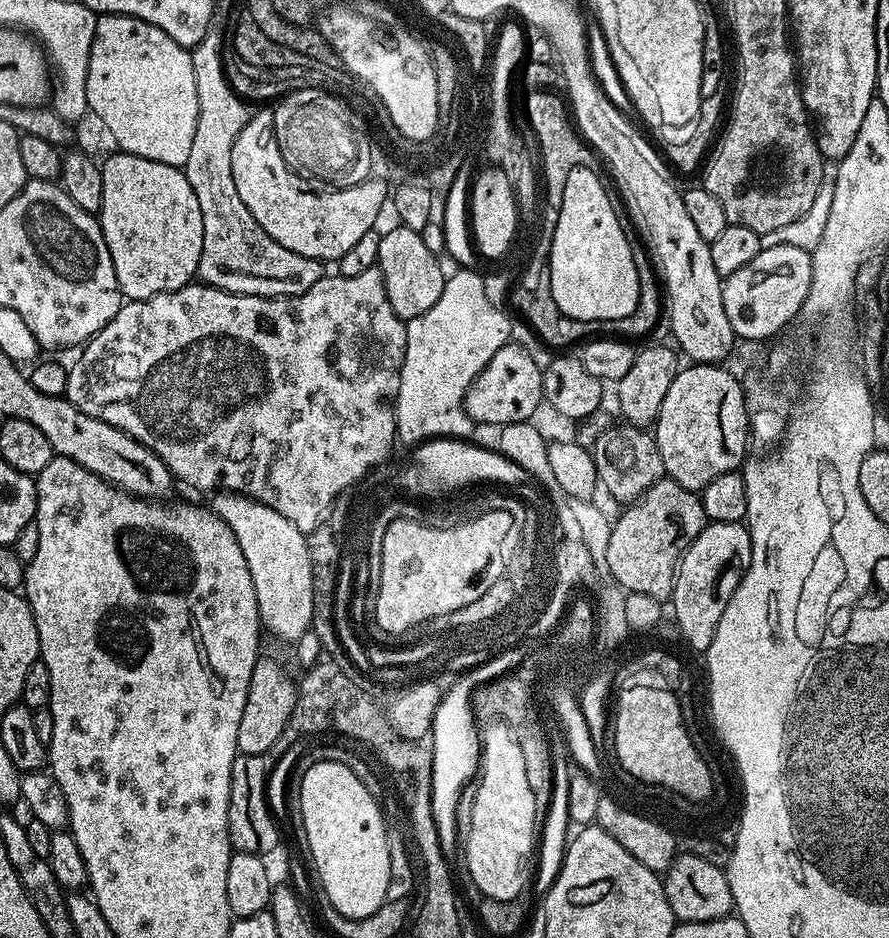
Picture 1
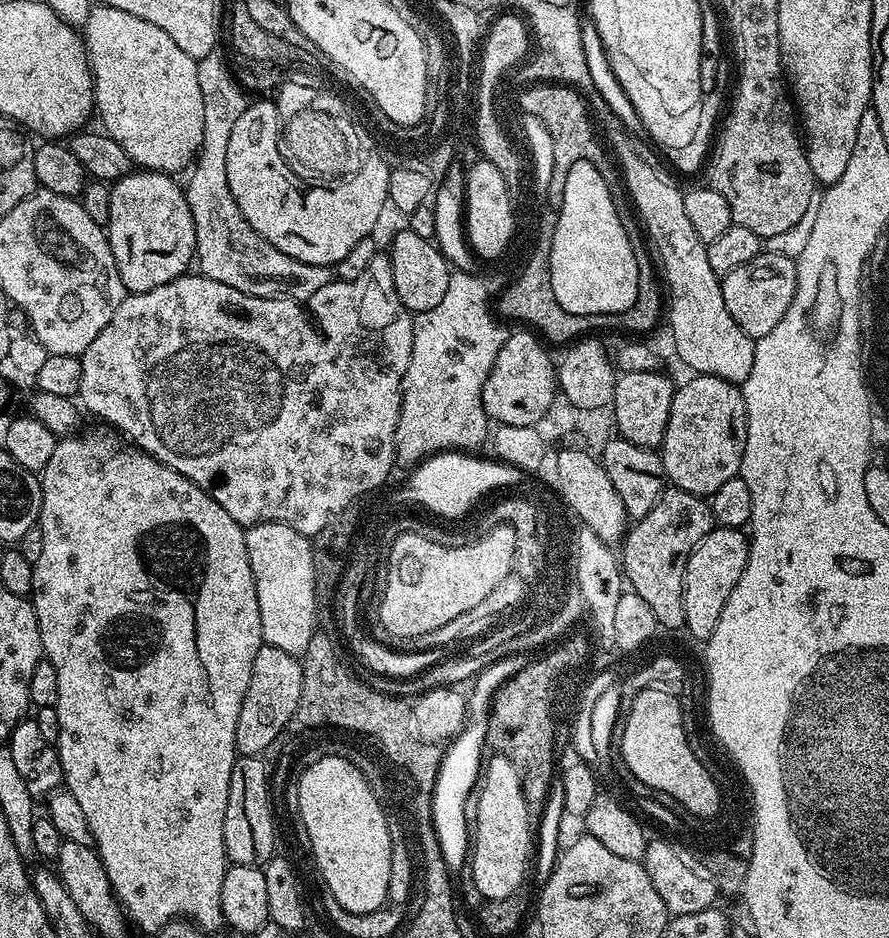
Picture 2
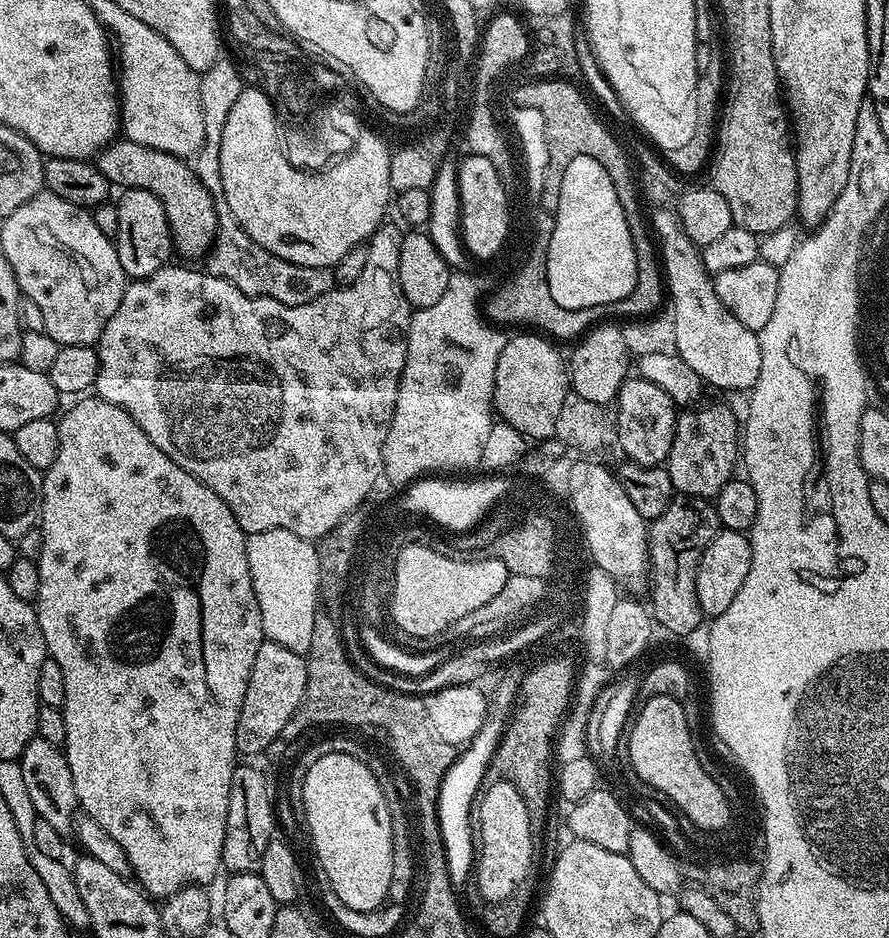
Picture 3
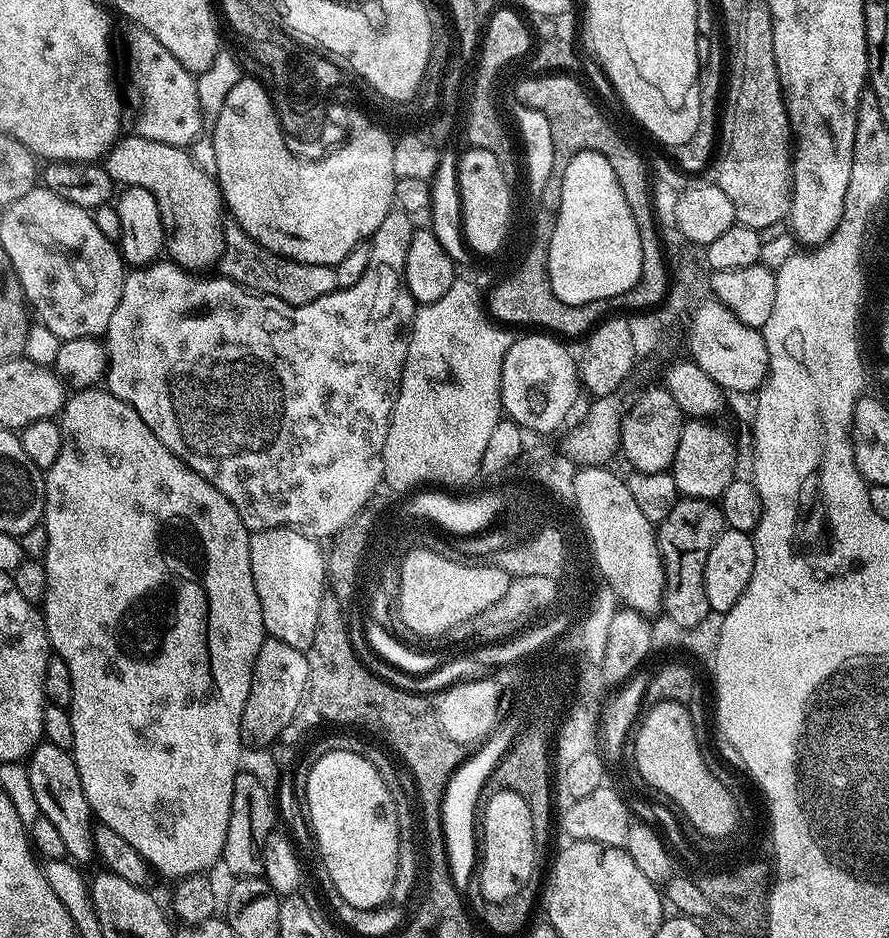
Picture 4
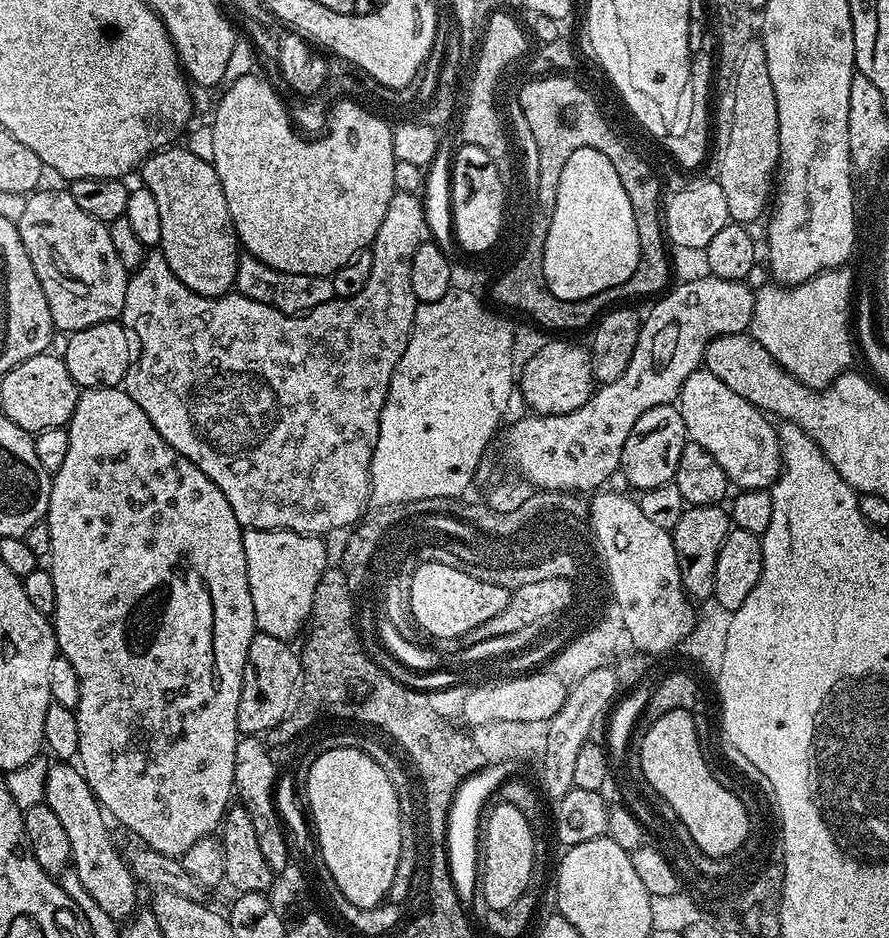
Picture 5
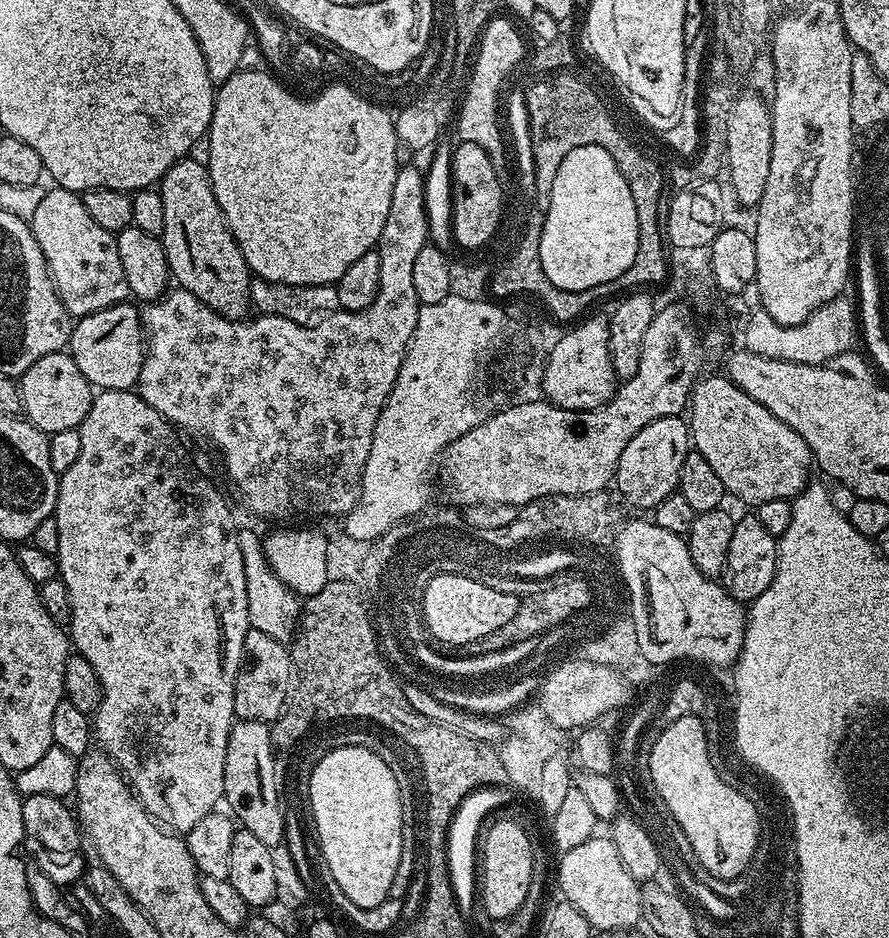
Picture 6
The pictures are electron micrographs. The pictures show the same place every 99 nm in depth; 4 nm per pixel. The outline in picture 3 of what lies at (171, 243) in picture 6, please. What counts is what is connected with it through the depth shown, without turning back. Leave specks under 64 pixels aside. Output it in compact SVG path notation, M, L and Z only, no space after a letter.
M117 138L96 153L94 163L97 170L108 179L109 185L116 187L117 184L120 190L144 188L160 199L172 231L172 246L177 257L185 256L188 260L196 260L200 256L201 259L211 248L212 241L216 239L216 211L212 196L202 186L200 179L196 176L195 167L187 159L180 159L170 153L151 149L150 146L139 145L138 142L125 138Z

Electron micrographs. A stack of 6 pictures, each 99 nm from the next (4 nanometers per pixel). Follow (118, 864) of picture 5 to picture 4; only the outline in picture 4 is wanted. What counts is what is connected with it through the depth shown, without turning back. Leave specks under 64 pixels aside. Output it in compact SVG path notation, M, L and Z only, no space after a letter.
M41 742L36 745L27 761L27 766L30 786L34 790L34 799L38 801L40 815L54 822L54 827L66 845L68 856L76 862L93 859L96 851L93 840L94 817L86 802L86 794L82 790L82 778L78 778L78 766L71 751Z

